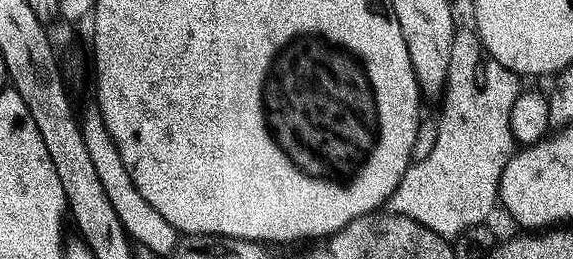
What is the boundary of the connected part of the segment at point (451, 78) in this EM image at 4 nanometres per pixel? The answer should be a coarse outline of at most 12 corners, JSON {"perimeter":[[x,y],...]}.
{"perimeter":[[451,39],[435,147],[387,202],[446,239],[498,204],[522,78]]}

